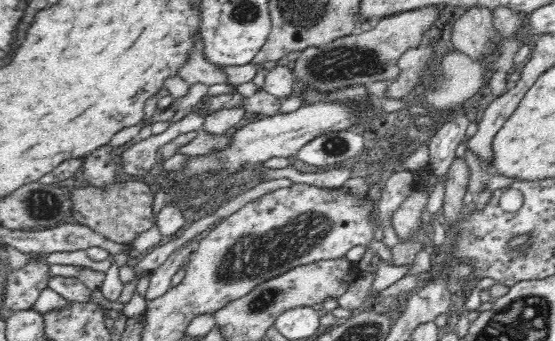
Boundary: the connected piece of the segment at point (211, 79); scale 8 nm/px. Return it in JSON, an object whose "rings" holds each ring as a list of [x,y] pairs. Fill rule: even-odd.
{"rings":[[[199,51],[189,52],[188,60],[178,69],[178,76],[190,85],[195,83],[205,83],[205,85],[227,84],[227,76],[221,67],[209,62],[205,55]]]}

